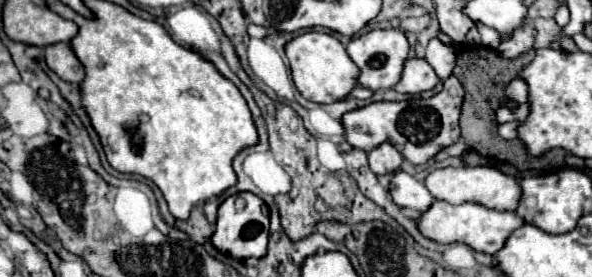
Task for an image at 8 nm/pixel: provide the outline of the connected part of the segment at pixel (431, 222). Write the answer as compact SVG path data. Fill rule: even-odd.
M433 201L433 205L423 211L417 219L417 229L421 235L427 239L433 239L437 243L465 243L475 251L495 255L505 239L511 235L513 229L521 227L523 219L517 219L515 213L511 211L493 211L487 207L481 207L479 203L461 203L461 205L451 205L447 201Z

